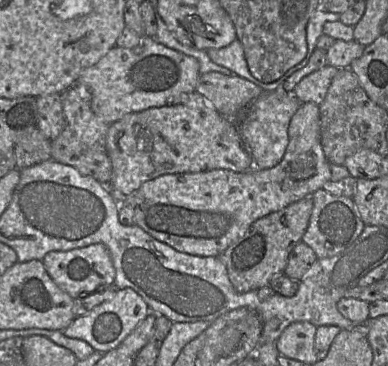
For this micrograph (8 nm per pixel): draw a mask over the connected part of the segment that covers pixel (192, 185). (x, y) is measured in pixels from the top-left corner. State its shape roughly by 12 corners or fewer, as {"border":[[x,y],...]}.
{"border":[[319,105],[280,163],[164,174],[128,200],[178,252],[220,256],[331,180]]}

